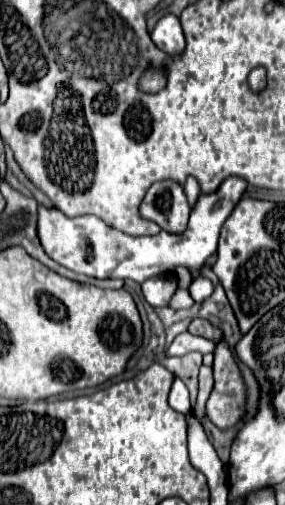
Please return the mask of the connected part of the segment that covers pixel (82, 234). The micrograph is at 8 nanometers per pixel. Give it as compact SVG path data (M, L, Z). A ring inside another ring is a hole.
M228 177L216 193L200 195L196 207L190 213L190 223L184 235L168 235L162 231L154 237L132 237L108 227L96 215L66 217L56 207L48 209L44 205L38 205L38 239L50 259L64 265L66 269L96 279L132 279L136 283L142 283L144 279L169 272L178 265L200 269L204 261L216 251L220 229L232 213L234 205L240 201L244 189L244 179Z

